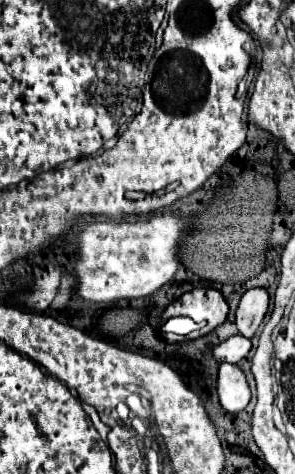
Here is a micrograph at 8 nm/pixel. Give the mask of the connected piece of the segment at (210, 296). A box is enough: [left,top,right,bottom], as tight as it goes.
[163,288,229,338]

